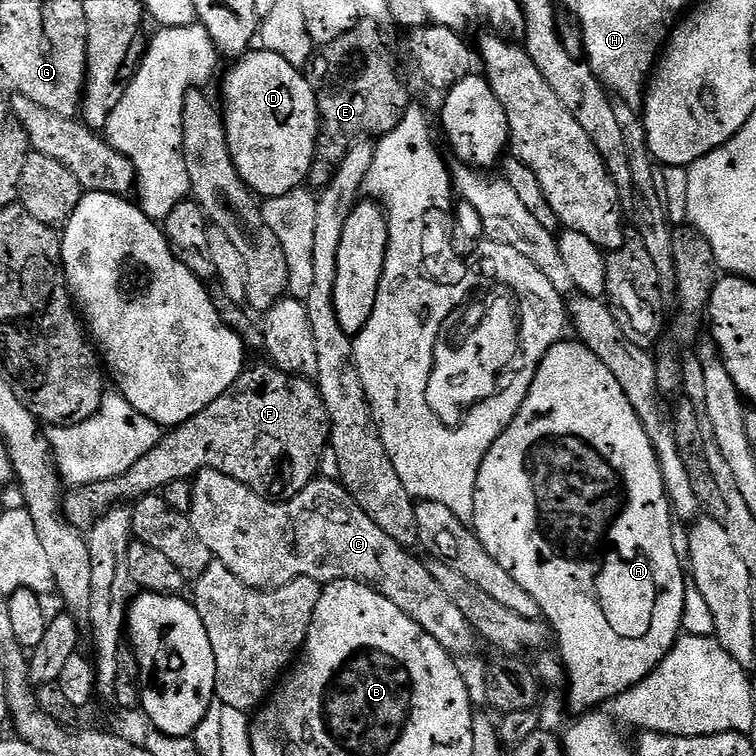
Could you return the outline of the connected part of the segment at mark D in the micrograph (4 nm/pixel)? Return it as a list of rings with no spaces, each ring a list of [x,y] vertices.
[[[252,50],[247,53],[239,62],[224,76],[224,104],[222,103],[222,115],[224,118],[224,129],[228,132],[228,146],[232,150],[232,158],[236,161],[238,174],[243,178],[247,188],[260,198],[269,198],[286,194],[301,187],[307,181],[312,163],[316,157],[316,137],[320,135],[320,105],[316,103],[316,90],[311,79],[303,76],[297,65],[286,62],[282,54],[265,52],[263,50]]]

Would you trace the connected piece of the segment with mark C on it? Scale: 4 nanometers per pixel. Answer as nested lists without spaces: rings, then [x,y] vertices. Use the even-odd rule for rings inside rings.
[[[204,468],[196,473],[191,481],[192,511],[187,513],[189,522],[194,526],[194,534],[206,542],[213,557],[223,564],[231,575],[239,578],[251,588],[281,588],[298,578],[316,580],[321,586],[331,584],[334,580],[357,580],[359,584],[368,584],[375,592],[380,592],[398,610],[402,610],[430,638],[434,638],[447,652],[459,654],[468,652],[478,644],[476,629],[471,622],[450,602],[450,594],[434,582],[427,563],[415,560],[407,547],[400,545],[386,534],[358,506],[344,485],[335,479],[317,478],[311,480],[297,496],[289,500],[268,500],[242,482],[230,478],[213,468]]]

